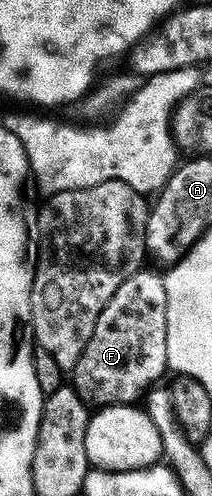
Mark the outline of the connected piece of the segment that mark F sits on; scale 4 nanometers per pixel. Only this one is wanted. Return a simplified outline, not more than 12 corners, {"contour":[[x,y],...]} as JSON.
{"contour":[[131,274],[71,374],[94,409],[167,372],[166,287]]}

